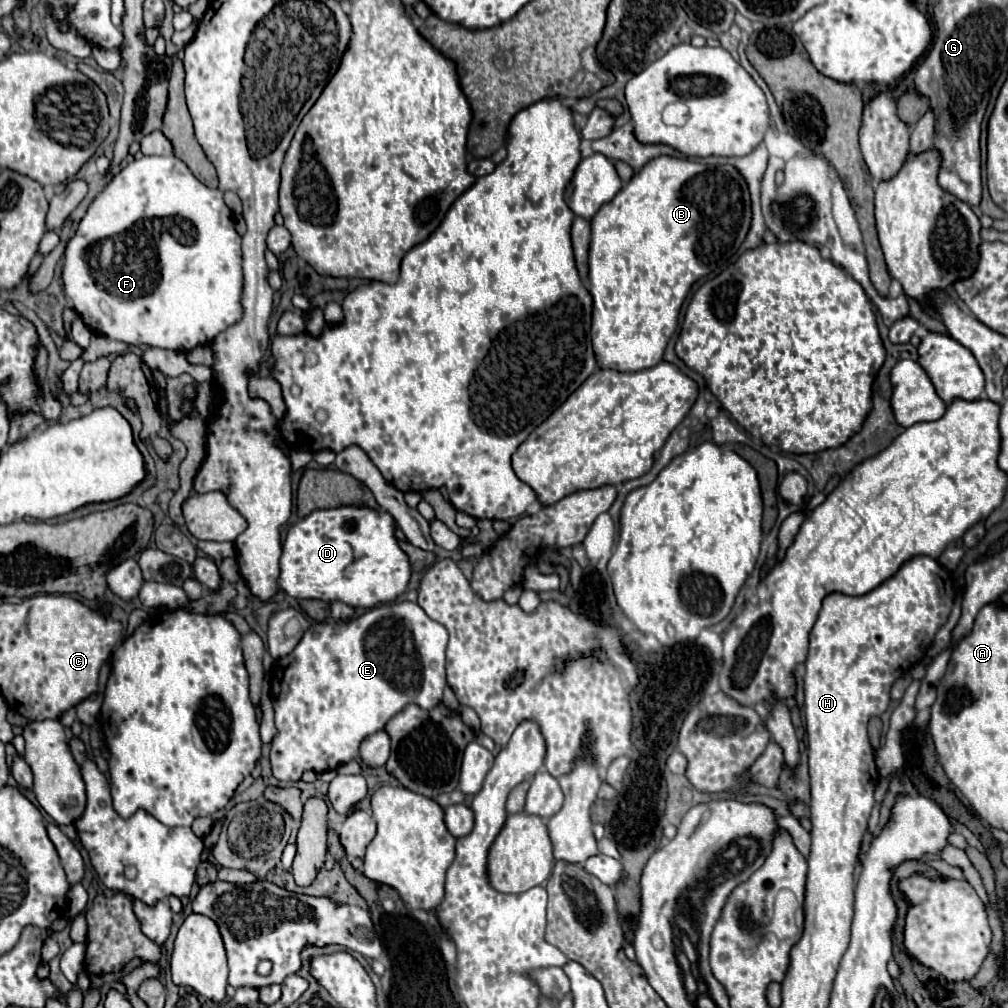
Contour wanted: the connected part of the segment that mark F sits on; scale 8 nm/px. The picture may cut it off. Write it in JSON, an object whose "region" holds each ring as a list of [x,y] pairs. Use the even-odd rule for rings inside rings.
{"region":[[[151,155],[151,157],[141,157],[123,167],[111,183],[95,197],[95,201],[89,205],[85,217],[81,219],[75,235],[69,239],[67,249],[65,249],[65,265],[63,265],[63,285],[65,293],[71,299],[73,309],[77,315],[83,319],[83,323],[93,329],[95,333],[101,333],[109,339],[123,341],[129,345],[149,345],[149,347],[159,347],[159,349],[173,349],[173,351],[191,351],[197,345],[211,345],[213,339],[227,327],[235,325],[239,317],[243,317],[243,305],[241,305],[241,291],[243,291],[243,271],[241,271],[241,237],[237,235],[233,227],[233,217],[229,207],[223,201],[223,193],[219,189],[209,189],[205,187],[193,173],[191,169],[177,159],[175,155]],[[121,235],[125,237],[125,253],[109,253],[103,255],[103,245]]]}

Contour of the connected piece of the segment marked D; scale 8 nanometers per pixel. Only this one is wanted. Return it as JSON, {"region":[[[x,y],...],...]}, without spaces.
{"region":[[[343,505],[335,509],[317,509],[295,523],[285,537],[280,557],[279,585],[295,599],[321,599],[325,603],[343,601],[351,607],[371,609],[379,603],[397,599],[411,579],[411,563],[395,537],[395,519],[371,507]]]}

